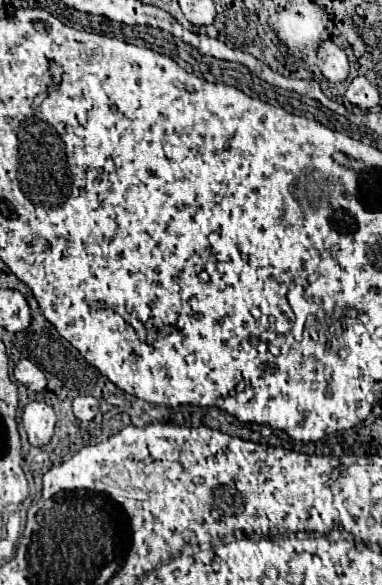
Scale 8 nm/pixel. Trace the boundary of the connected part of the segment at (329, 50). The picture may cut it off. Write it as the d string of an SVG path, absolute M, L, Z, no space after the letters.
M331 40L321 42L317 48L317 66L329 82L341 82L349 74L349 60L345 50Z

